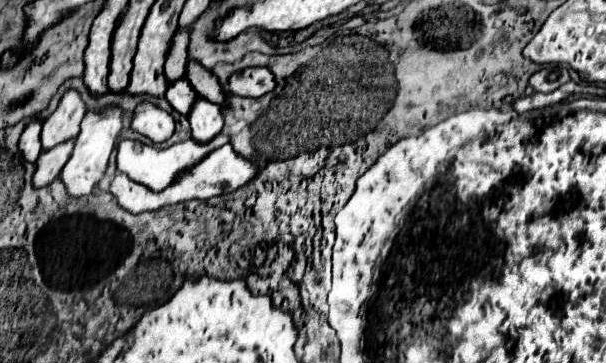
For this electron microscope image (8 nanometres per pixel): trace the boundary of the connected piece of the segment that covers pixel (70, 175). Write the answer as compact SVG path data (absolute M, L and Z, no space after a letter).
M107 109L103 113L87 113L85 115L85 119L81 121L81 133L75 139L73 153L59 173L69 197L77 199L77 197L93 195L97 183L101 181L101 177L107 169L107 163L109 163L111 151L115 147L115 139L121 133L121 127L123 127L121 109Z

